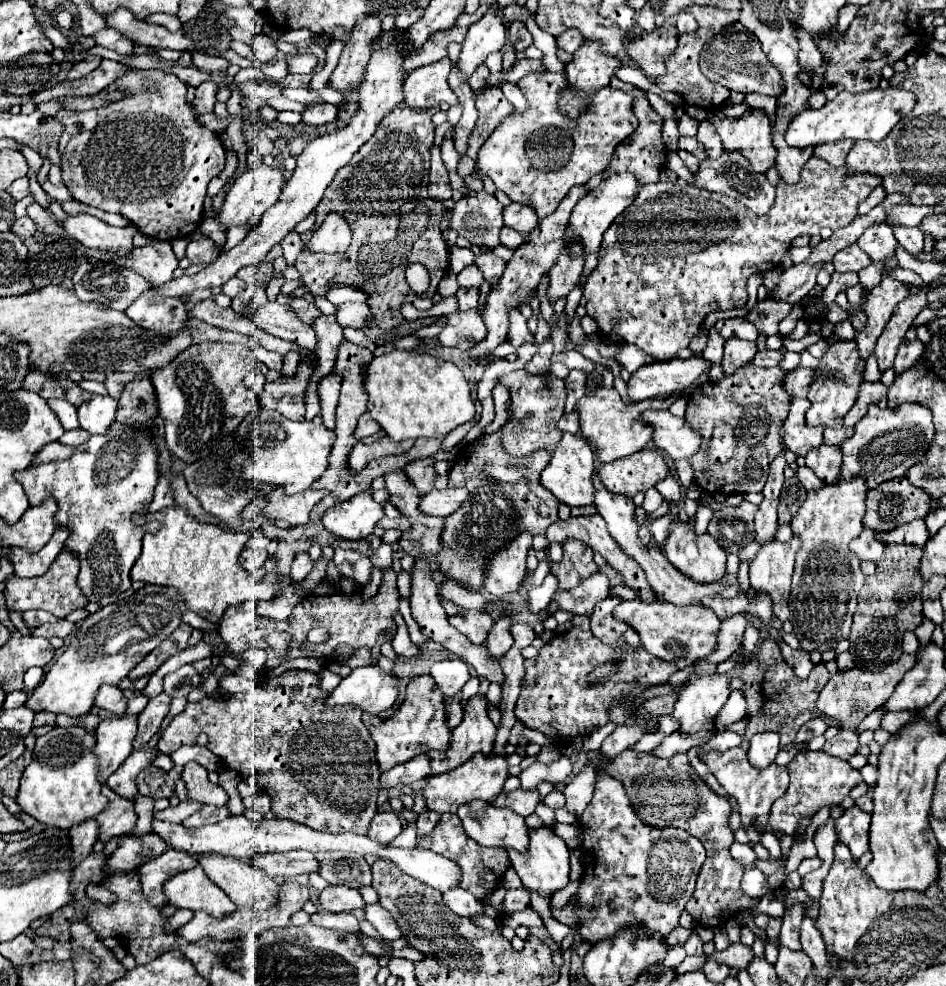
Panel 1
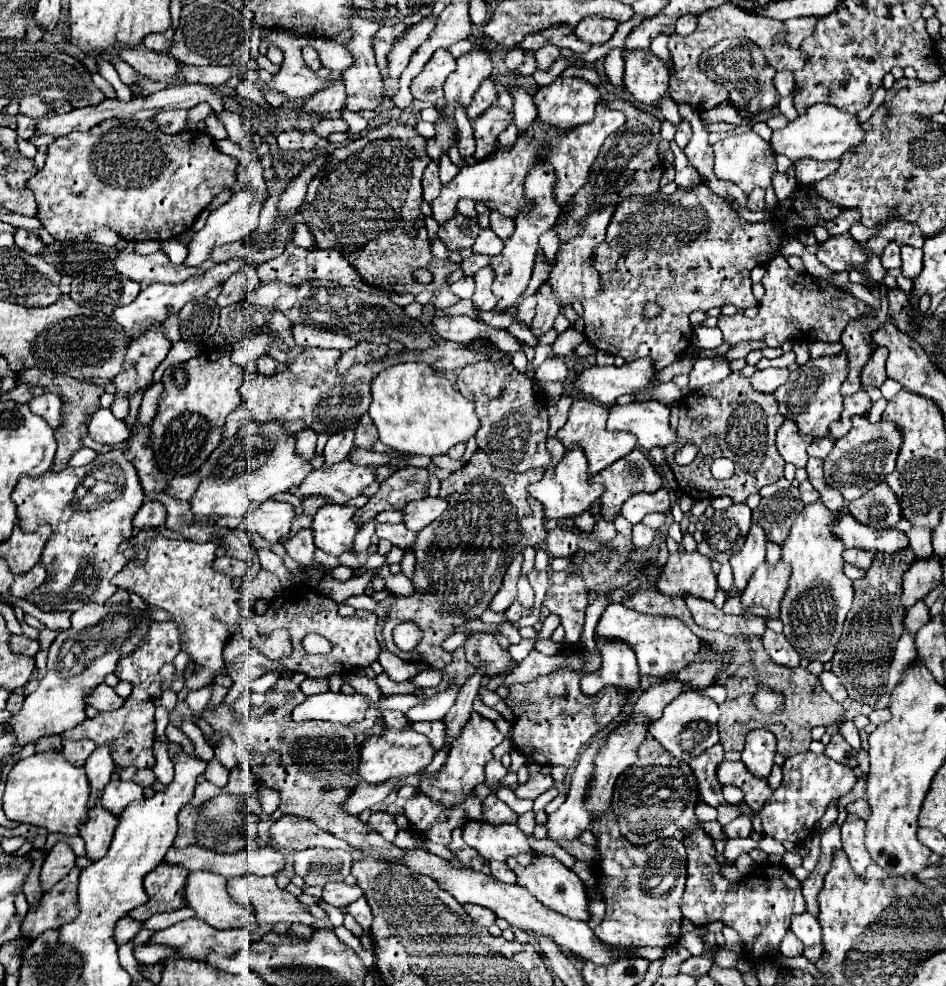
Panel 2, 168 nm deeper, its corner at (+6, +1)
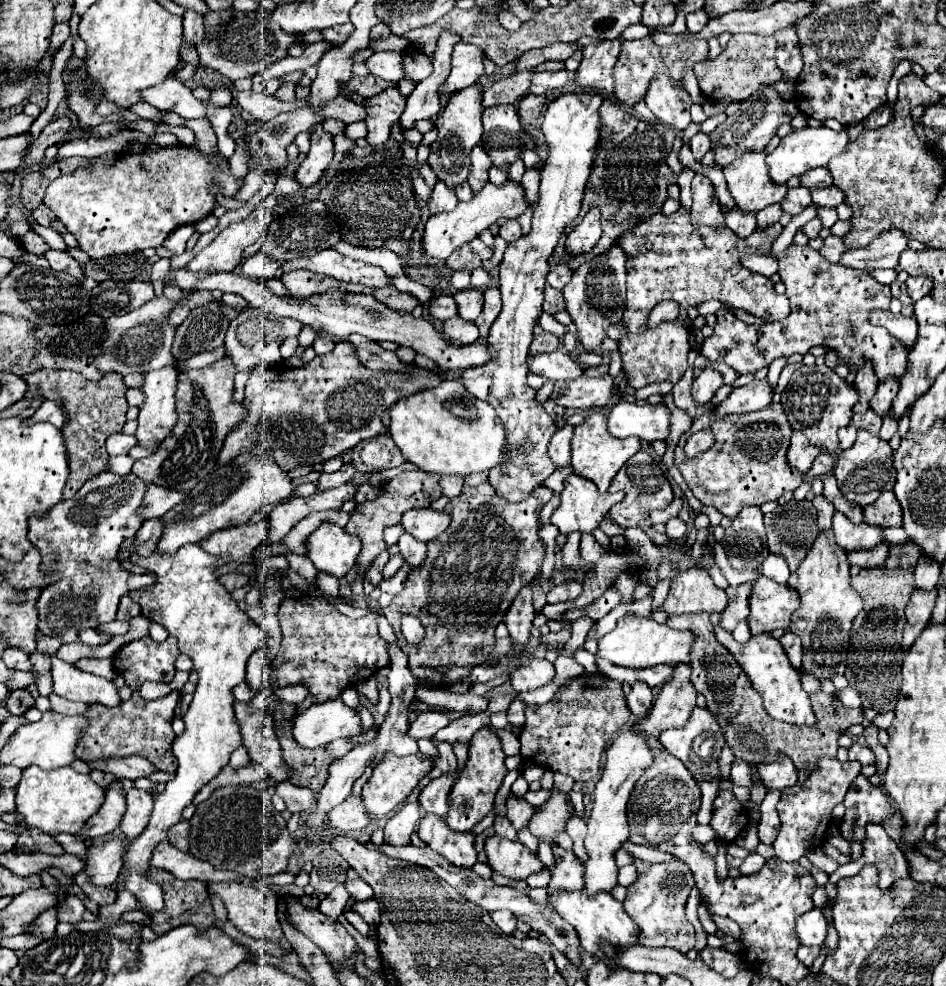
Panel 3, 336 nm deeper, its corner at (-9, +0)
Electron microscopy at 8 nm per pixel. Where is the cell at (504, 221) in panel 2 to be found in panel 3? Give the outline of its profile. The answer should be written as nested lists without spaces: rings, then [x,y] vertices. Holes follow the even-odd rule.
[[[506,220],[504,226],[500,226],[500,236],[506,240],[506,242],[512,242],[512,240],[518,240],[522,234],[520,234],[520,224],[516,220]]]

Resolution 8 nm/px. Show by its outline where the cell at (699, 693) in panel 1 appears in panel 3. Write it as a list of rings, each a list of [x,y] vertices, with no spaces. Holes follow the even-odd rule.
[[[696,708],[684,728],[664,730],[658,736],[658,742],[662,744],[662,748],[668,754],[682,760],[682,764],[692,772],[692,776],[696,776],[696,782],[718,778],[718,756],[720,756],[722,746],[726,744],[726,738],[716,722],[716,718],[712,716],[712,712],[708,712],[706,708]]]

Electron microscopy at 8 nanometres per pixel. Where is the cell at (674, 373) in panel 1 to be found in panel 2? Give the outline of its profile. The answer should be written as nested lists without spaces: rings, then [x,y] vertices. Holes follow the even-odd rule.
[[[637,359],[623,367],[587,367],[575,381],[575,395],[595,399],[603,405],[613,405],[617,397],[635,393],[653,385],[657,373],[653,371],[653,359]]]

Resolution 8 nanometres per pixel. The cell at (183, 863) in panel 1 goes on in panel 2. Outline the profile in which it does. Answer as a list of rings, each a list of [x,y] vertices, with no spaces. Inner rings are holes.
[[[159,863],[149,875],[143,879],[145,893],[149,895],[149,901],[141,907],[135,907],[129,917],[135,921],[147,921],[155,913],[163,911],[175,911],[185,907],[183,901],[183,887],[189,871],[185,867]]]

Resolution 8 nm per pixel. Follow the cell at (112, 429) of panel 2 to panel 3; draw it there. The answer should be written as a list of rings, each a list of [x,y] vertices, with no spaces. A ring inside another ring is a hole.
[[[112,434],[108,440],[106,440],[106,450],[110,456],[120,456],[120,454],[128,454],[130,448],[136,446],[136,438],[134,436],[128,436],[128,434]]]

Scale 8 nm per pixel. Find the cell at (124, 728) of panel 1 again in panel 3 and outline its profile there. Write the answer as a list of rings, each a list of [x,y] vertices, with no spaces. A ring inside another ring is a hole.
[[[114,782],[112,788],[106,792],[106,800],[102,808],[88,820],[88,824],[84,824],[84,832],[78,832],[76,838],[86,840],[114,832],[122,820],[124,810],[126,810],[126,800],[120,794],[120,784]]]

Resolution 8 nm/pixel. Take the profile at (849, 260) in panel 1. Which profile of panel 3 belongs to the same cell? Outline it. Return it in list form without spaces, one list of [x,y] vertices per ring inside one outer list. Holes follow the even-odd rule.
[[[828,236],[818,252],[820,252],[828,262],[834,262],[834,264],[836,264],[836,262],[840,260],[840,256],[846,252],[846,246],[844,246],[842,238],[838,238],[838,236]]]

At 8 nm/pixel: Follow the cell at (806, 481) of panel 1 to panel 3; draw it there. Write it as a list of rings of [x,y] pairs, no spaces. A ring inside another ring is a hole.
[[[818,496],[818,498],[812,500],[812,504],[814,504],[816,514],[818,514],[818,528],[820,530],[828,530],[830,522],[832,522],[832,514],[834,514],[832,502],[828,502],[826,496]]]

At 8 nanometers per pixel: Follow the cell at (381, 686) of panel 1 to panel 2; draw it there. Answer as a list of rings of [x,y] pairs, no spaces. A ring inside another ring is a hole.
[[[327,691],[319,695],[307,697],[301,705],[293,709],[293,719],[325,719],[325,721],[339,721],[351,723],[365,719],[365,711],[369,707],[369,697],[363,693],[343,693],[343,691]]]

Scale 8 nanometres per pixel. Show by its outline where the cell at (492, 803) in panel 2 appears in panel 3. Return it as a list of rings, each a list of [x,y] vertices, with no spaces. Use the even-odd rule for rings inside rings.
[[[498,816],[498,818],[494,820],[494,830],[496,830],[498,836],[516,842],[516,830],[514,830],[514,826],[512,826],[512,822],[510,822],[508,818],[500,818],[500,816]]]

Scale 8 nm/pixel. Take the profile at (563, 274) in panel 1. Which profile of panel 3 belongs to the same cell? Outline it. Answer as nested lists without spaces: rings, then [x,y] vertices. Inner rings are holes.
[[[544,334],[544,336],[538,336],[532,340],[530,344],[530,356],[536,356],[536,354],[544,354],[544,352],[552,352],[560,346],[560,340],[552,334]]]

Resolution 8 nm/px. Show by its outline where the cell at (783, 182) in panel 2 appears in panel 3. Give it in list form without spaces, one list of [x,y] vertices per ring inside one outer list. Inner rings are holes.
[[[790,188],[786,200],[782,202],[782,210],[784,210],[786,214],[790,214],[790,216],[796,216],[796,214],[800,214],[810,202],[812,202],[812,198],[810,198],[810,192],[808,192],[806,188]]]

